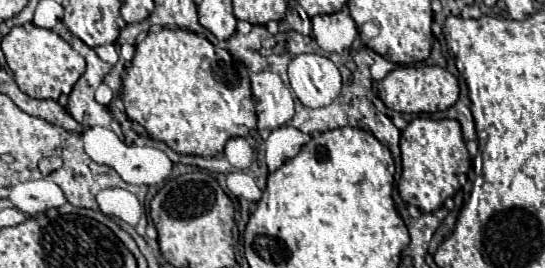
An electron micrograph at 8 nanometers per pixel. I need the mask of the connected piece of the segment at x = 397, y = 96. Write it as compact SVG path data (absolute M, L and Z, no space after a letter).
M397 66L377 84L377 90L387 108L407 114L441 112L451 108L459 98L457 78L441 66Z

